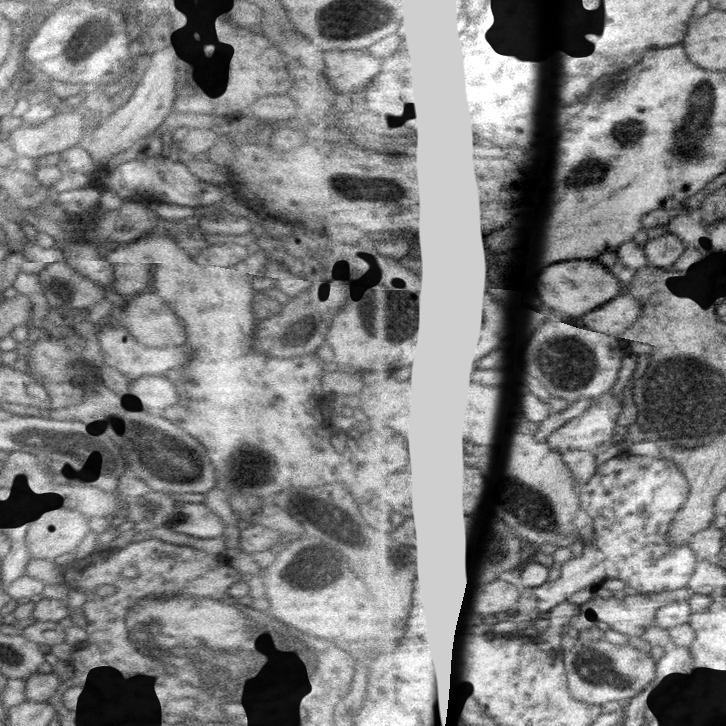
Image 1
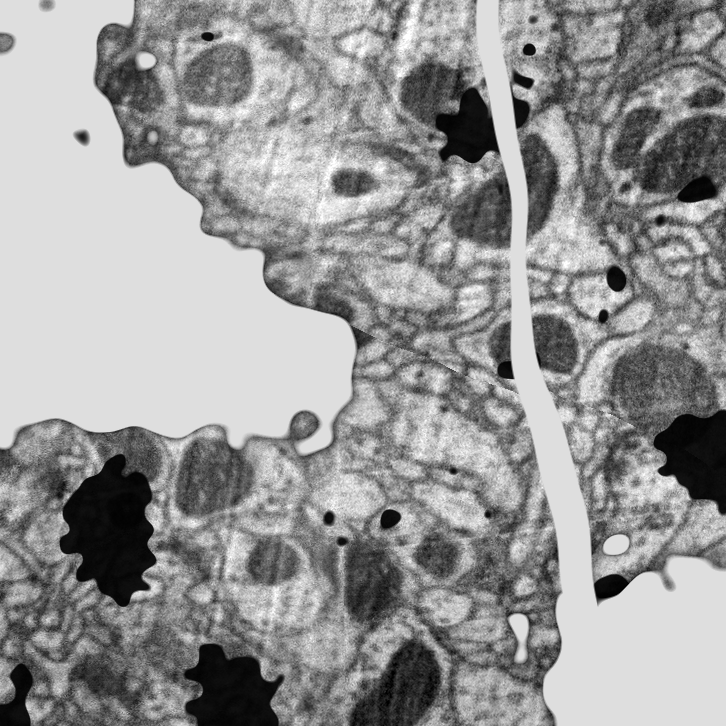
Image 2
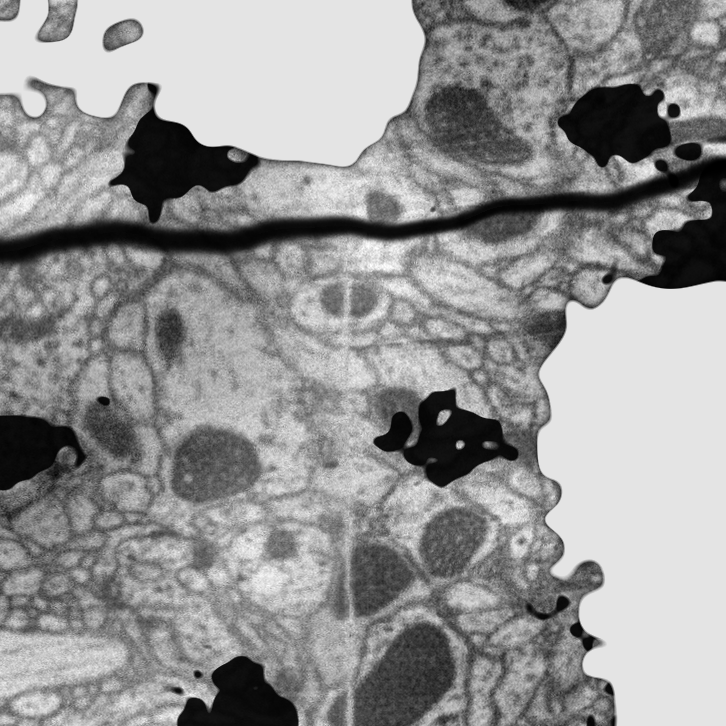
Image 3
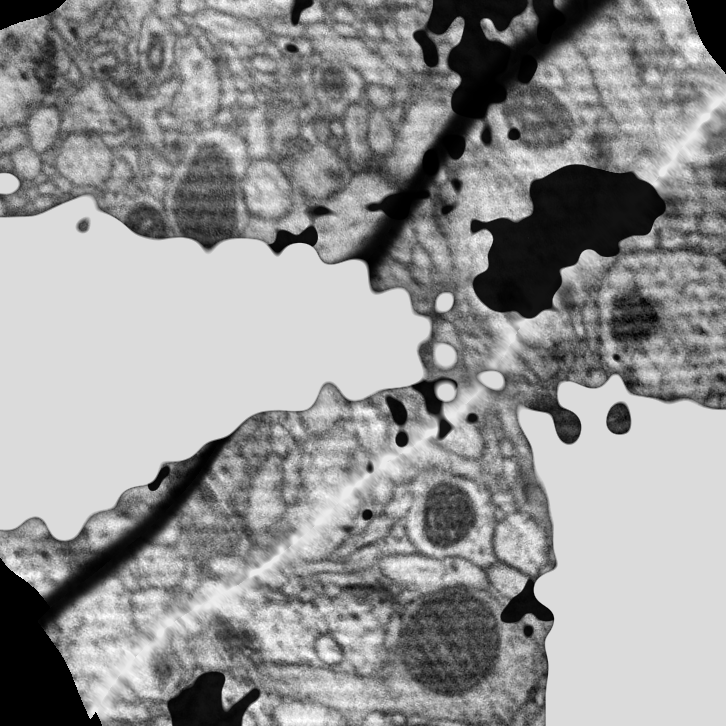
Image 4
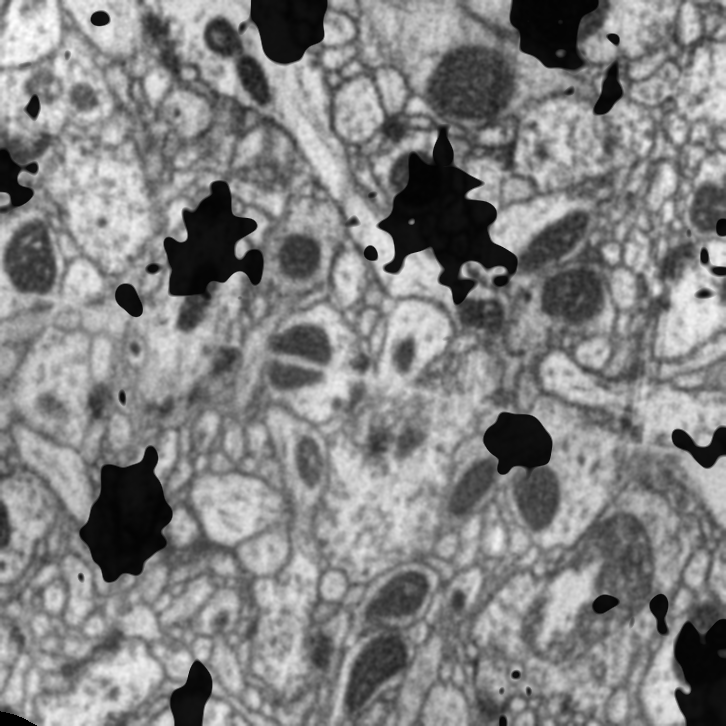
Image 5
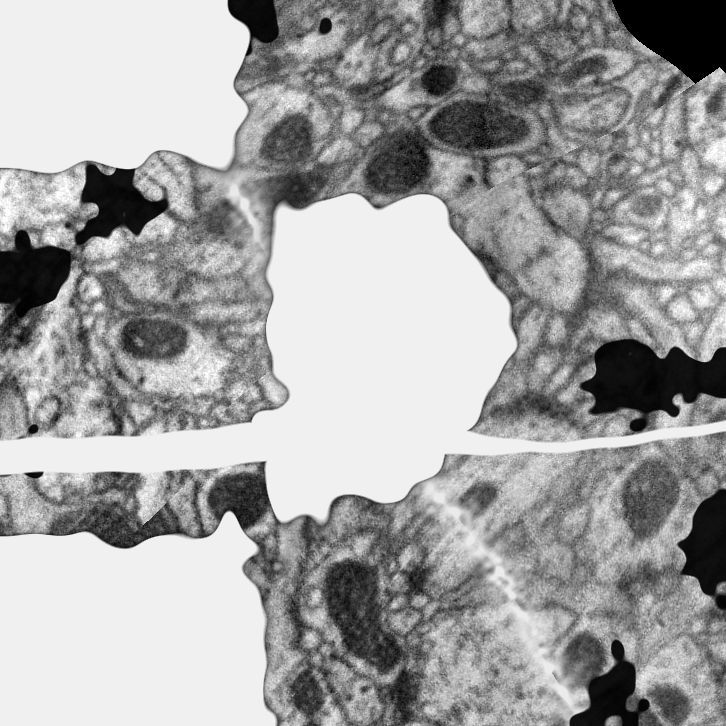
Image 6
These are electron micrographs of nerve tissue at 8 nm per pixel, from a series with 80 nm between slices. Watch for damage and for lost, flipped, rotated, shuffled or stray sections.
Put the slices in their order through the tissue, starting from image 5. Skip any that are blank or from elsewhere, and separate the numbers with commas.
5, 1, 6, 4, 2, 3

